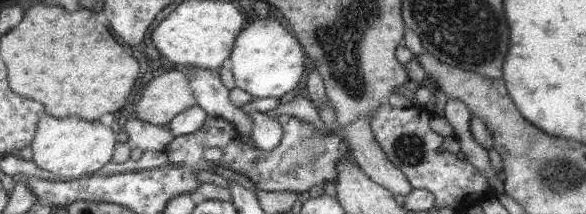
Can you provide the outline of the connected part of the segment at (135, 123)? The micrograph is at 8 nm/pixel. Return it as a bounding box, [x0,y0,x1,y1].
[123,119,174,151]

